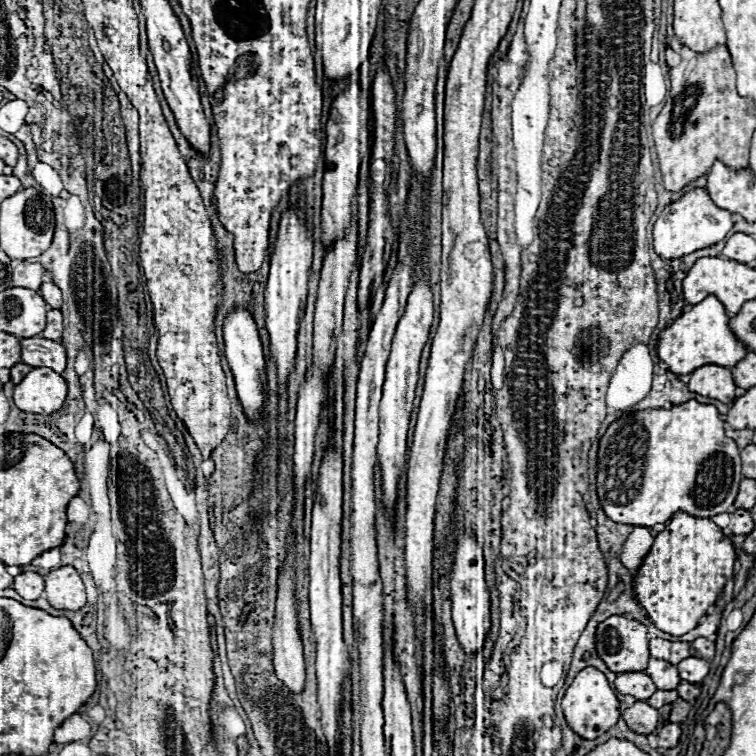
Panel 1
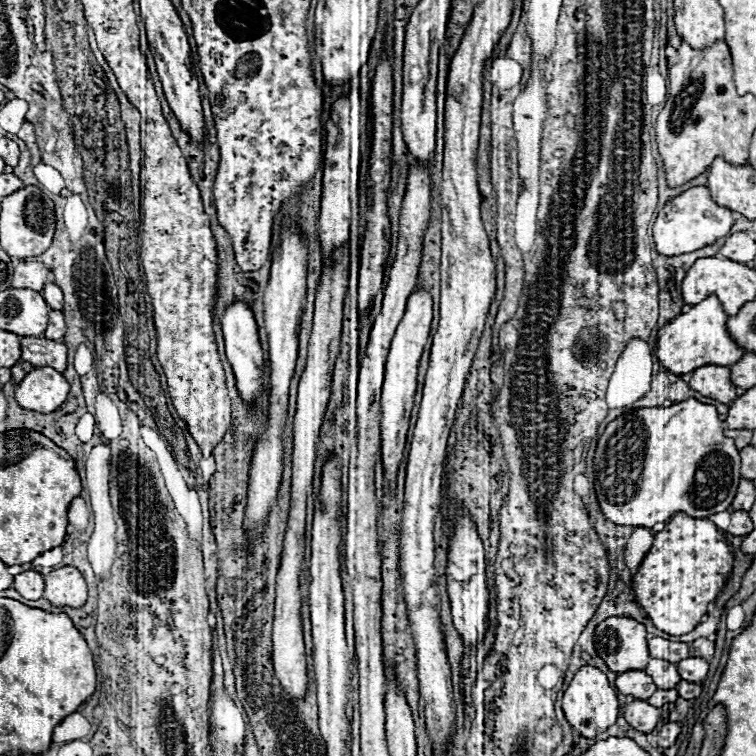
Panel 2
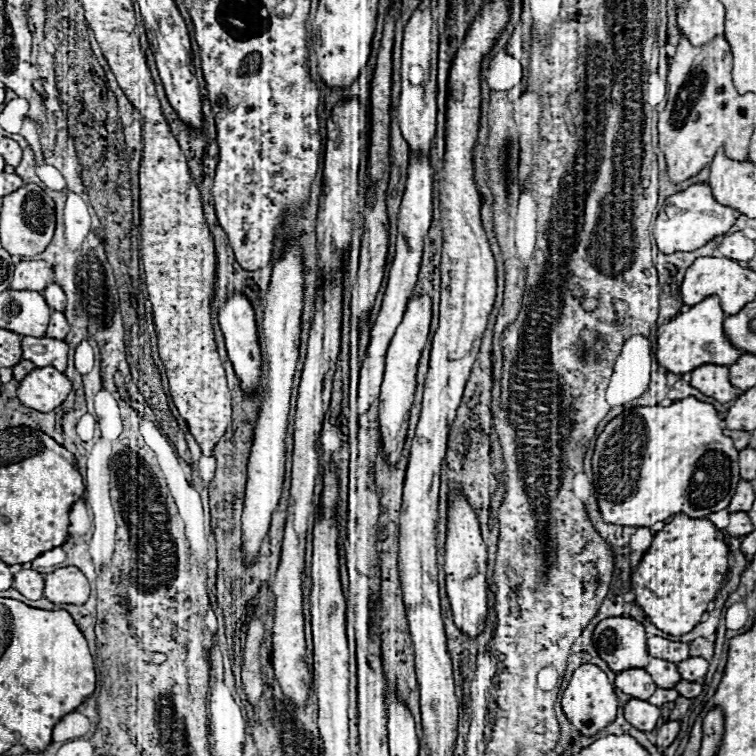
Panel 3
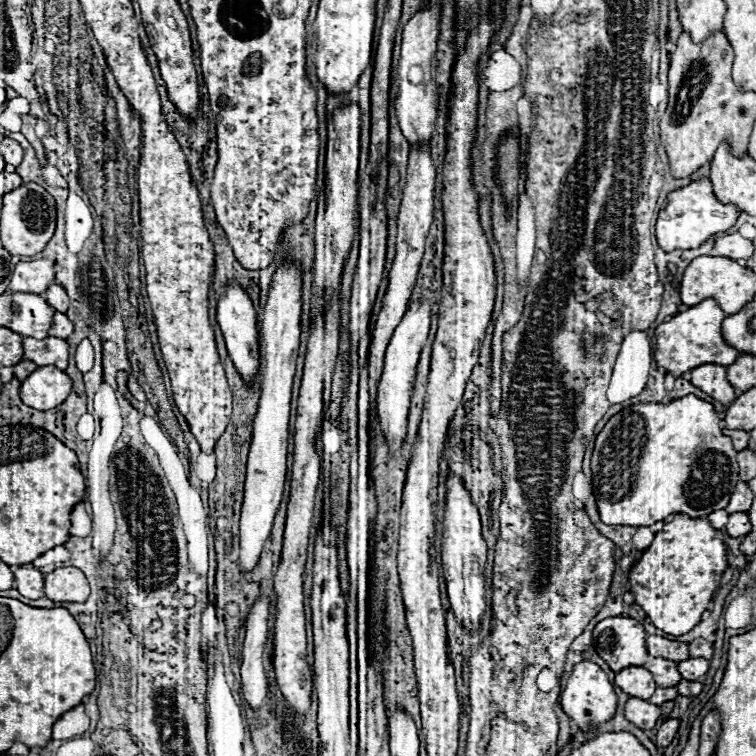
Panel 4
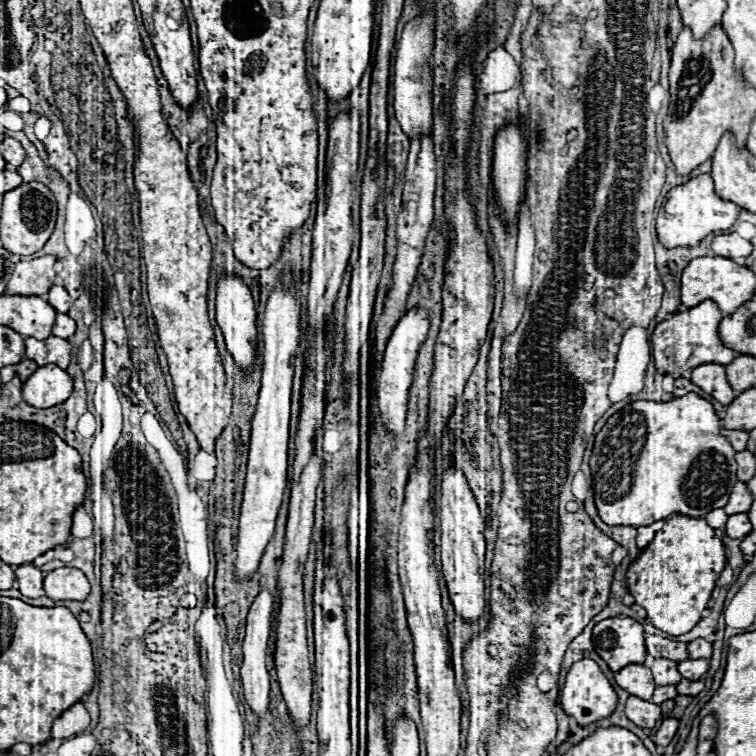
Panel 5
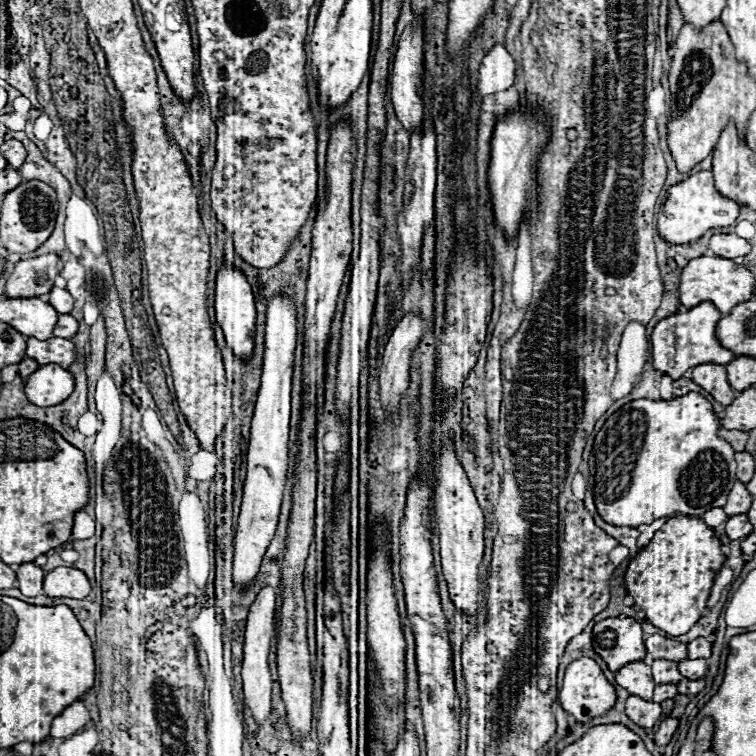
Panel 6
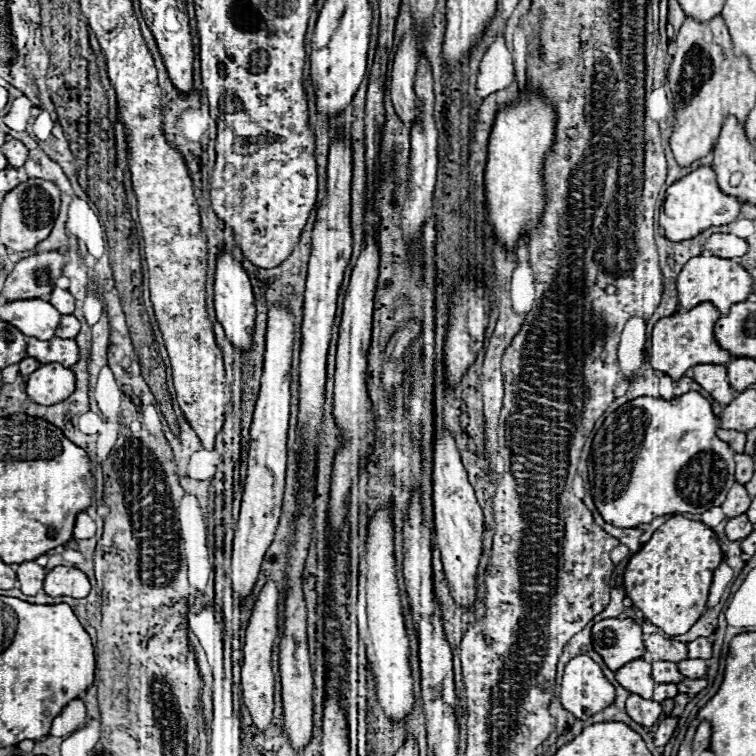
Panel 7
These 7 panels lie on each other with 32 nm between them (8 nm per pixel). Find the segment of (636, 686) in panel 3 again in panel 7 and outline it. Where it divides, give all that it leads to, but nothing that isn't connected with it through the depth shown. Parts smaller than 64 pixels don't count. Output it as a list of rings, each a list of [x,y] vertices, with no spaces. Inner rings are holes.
[[[644,658],[632,660],[620,670],[616,670],[616,680],[630,692],[636,692],[644,698],[652,698],[656,682],[652,680],[652,666]]]

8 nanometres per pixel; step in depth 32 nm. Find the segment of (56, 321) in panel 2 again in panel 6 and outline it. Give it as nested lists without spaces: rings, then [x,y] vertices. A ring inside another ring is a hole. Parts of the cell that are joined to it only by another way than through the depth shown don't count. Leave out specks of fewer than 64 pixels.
[[[60,314],[58,324],[54,328],[54,336],[76,336],[78,332],[78,320],[72,318],[70,314]]]

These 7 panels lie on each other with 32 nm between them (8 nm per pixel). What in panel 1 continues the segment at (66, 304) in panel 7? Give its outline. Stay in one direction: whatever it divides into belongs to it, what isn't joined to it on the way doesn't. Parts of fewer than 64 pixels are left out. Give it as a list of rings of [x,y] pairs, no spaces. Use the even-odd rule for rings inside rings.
[[[48,280],[48,282],[42,284],[40,292],[42,292],[42,298],[46,300],[46,304],[48,304],[50,308],[56,308],[56,310],[62,308],[62,292],[60,292],[60,288],[58,288],[56,284],[52,284],[52,282]]]

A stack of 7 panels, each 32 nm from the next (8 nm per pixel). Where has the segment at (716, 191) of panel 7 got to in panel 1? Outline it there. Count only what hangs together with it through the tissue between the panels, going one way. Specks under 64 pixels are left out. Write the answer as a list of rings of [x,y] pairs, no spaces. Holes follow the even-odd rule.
[[[706,188],[688,190],[682,198],[670,202],[660,212],[654,224],[654,250],[656,254],[664,258],[676,258],[676,256],[684,256],[694,250],[700,250],[700,248],[708,248],[708,244],[716,244],[722,238],[726,238],[734,222],[736,220],[728,210],[718,208],[712,202]]]

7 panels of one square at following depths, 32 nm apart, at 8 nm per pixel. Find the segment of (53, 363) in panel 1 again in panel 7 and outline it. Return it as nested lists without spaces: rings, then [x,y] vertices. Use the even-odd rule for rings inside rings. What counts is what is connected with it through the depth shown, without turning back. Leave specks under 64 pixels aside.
[[[28,338],[28,356],[36,356],[42,364],[50,364],[52,360],[72,366],[80,360],[80,350],[76,340],[70,338],[50,338],[50,340],[38,340],[38,338]]]

